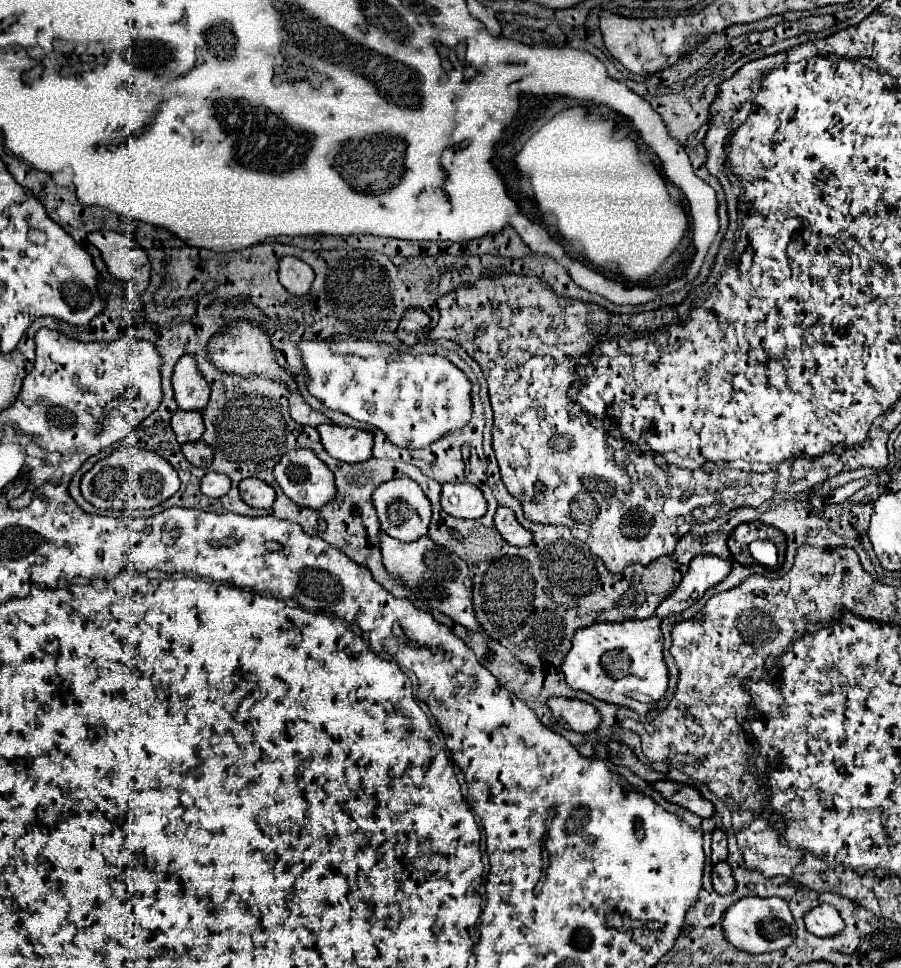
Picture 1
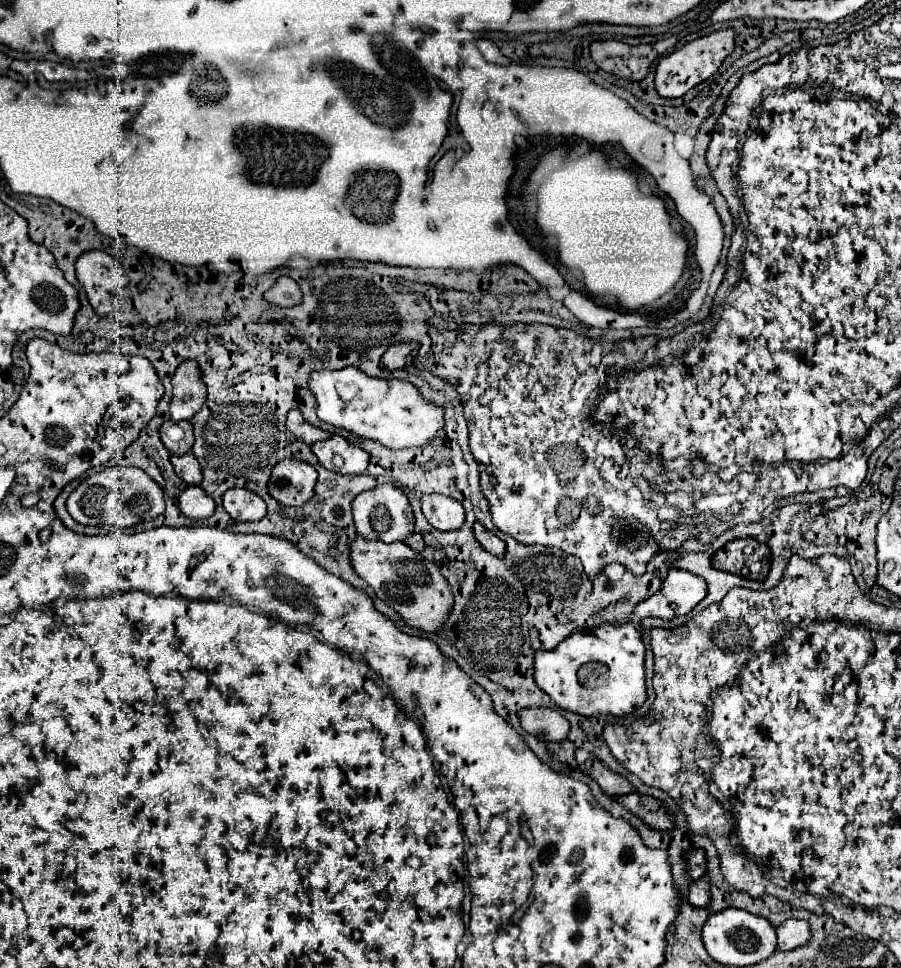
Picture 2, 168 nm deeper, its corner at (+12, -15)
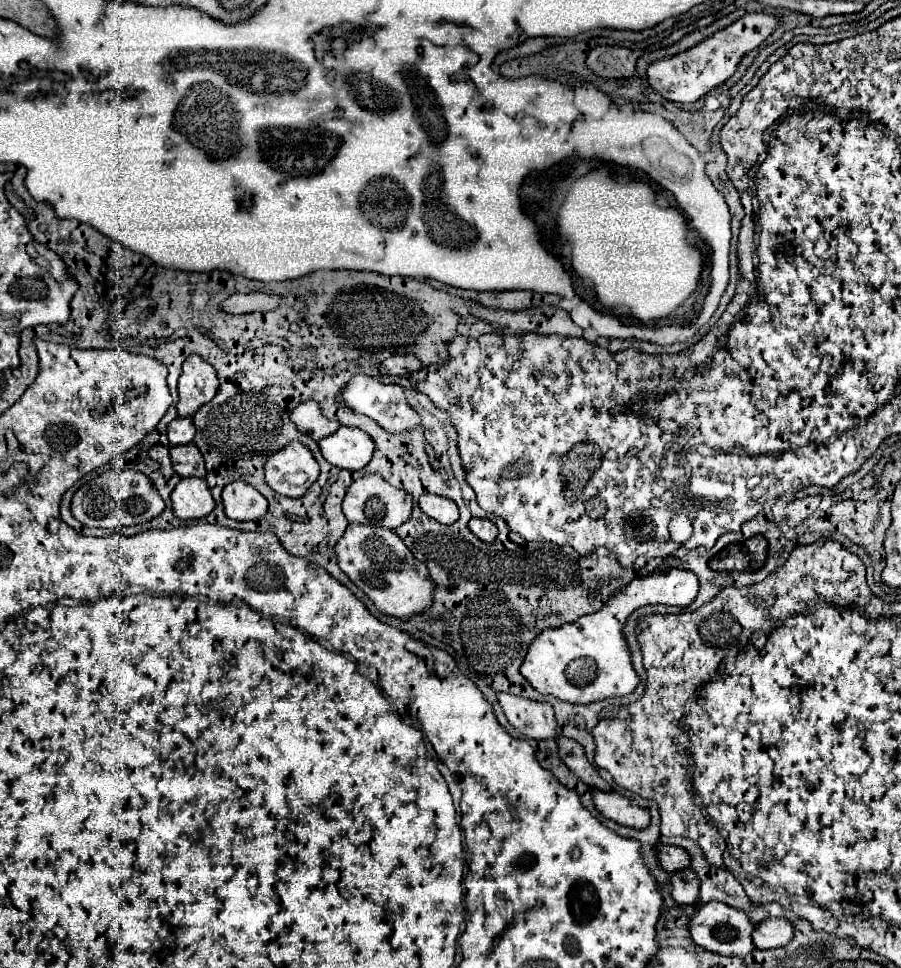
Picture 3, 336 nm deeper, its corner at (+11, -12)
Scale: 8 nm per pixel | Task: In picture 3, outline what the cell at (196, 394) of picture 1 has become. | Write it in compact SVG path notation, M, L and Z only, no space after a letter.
M188 356L178 380L178 416L192 416L200 406L214 398L216 390L216 370L200 356Z

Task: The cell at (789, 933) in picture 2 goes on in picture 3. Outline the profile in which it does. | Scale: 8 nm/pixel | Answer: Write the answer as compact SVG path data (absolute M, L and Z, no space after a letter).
M768 918L756 926L752 938L760 950L780 948L794 938L794 924L790 924L786 918Z

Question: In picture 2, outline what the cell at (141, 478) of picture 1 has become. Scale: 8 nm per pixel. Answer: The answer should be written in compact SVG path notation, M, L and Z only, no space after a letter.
M105 467L93 473L67 499L69 515L83 525L95 527L133 527L159 517L165 511L161 487L137 467Z

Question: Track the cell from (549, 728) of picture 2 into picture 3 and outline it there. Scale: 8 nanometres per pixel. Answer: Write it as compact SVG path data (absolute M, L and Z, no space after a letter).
M498 694L500 706L508 722L526 738L548 740L556 738L556 718L548 702L534 702L528 698L516 698L512 694Z

